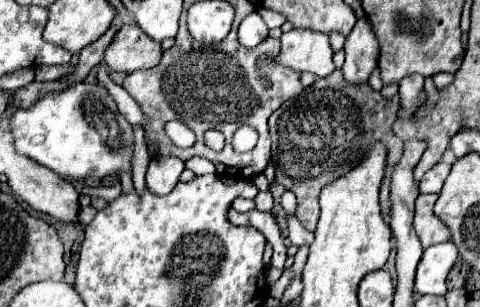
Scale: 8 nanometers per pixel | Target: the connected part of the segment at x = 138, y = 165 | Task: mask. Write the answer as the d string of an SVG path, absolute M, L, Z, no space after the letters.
M133 126L133 138L135 138L135 152L133 152L133 184L137 188L137 192L145 190L145 172L147 166L151 162L151 156L145 148L145 140L143 140L143 128L141 126Z

